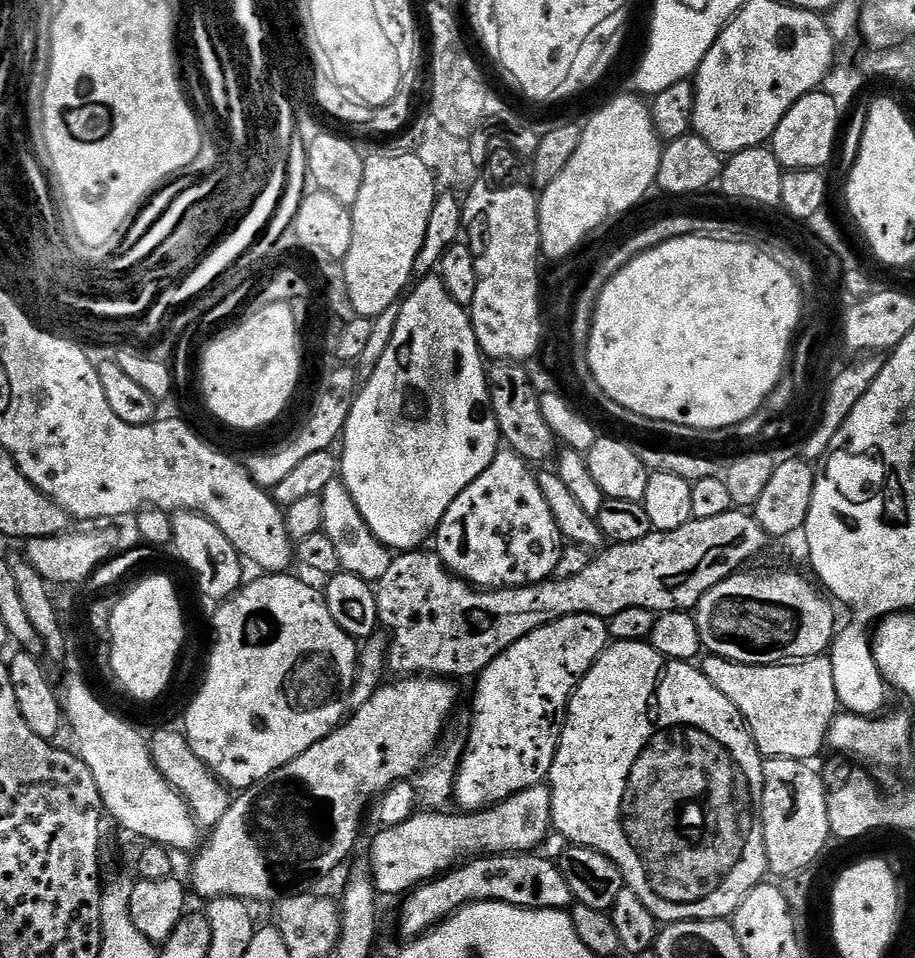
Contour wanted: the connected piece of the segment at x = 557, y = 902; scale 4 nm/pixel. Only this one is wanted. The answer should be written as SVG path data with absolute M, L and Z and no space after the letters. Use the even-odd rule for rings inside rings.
M501 852L498 856L478 856L469 859L463 866L457 866L447 874L420 885L403 901L401 934L408 936L404 938L419 938L436 925L444 923L459 908L476 904L479 900L497 900L515 908L545 908L551 912L567 909L574 897L560 865L555 859L547 860L540 855L536 852Z

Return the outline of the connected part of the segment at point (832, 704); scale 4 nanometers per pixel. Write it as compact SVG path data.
M711 654L703 657L702 670L730 702L744 715L760 755L765 758L794 758L815 761L820 751L825 751L828 731L832 720L838 714L840 699L834 688L834 666L827 655L813 656L810 660L787 664L743 664Z

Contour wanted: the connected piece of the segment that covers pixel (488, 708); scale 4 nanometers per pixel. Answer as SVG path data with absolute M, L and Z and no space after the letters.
M586 614L567 616L514 642L514 646L507 648L484 668L475 681L472 729L466 735L466 747L456 772L454 804L460 807L457 809L468 814L483 812L493 804L501 804L514 794L547 781L560 745L560 734L572 693L609 643L608 626L601 617Z

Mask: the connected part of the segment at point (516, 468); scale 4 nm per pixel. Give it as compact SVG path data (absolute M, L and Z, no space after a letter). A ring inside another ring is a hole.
M497 452L494 462L454 498L435 534L434 548L445 566L477 588L540 584L555 573L565 550L566 541L542 494L537 473L528 468L529 461L516 452Z

